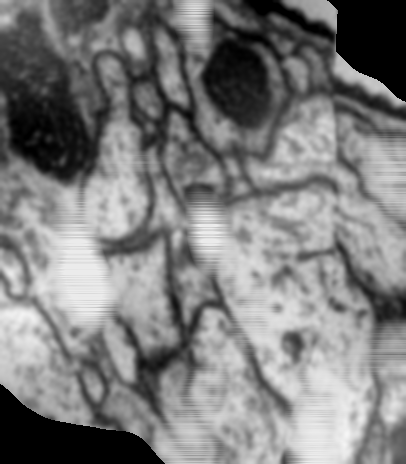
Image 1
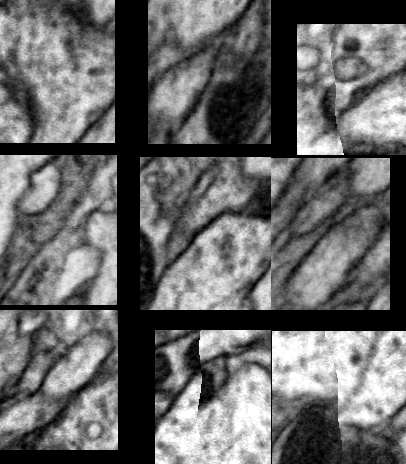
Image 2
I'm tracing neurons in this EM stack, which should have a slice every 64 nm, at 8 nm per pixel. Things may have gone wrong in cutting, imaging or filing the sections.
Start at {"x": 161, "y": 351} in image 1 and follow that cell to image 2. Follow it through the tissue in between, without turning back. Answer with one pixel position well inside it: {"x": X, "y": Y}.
{"x": 314, "y": 150}

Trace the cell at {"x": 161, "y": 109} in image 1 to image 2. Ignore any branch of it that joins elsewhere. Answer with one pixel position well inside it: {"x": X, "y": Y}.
{"x": 38, "y": 367}

